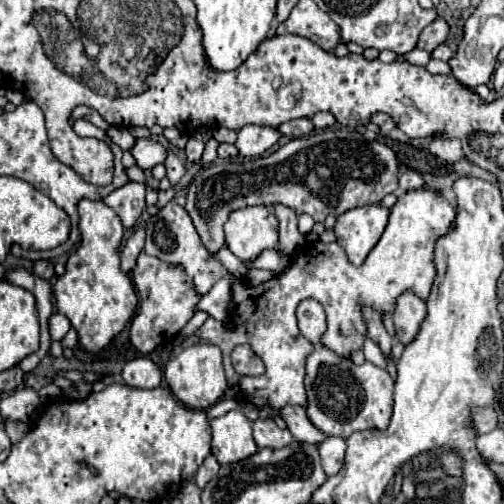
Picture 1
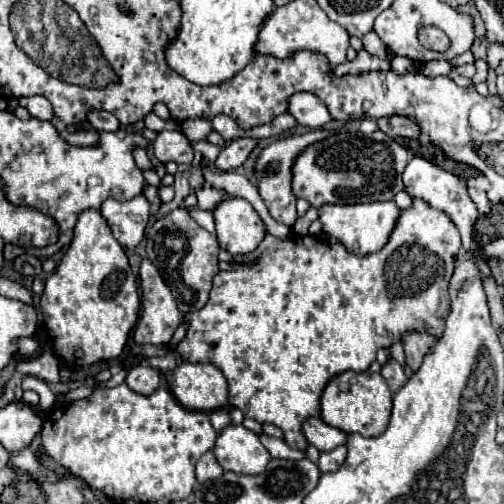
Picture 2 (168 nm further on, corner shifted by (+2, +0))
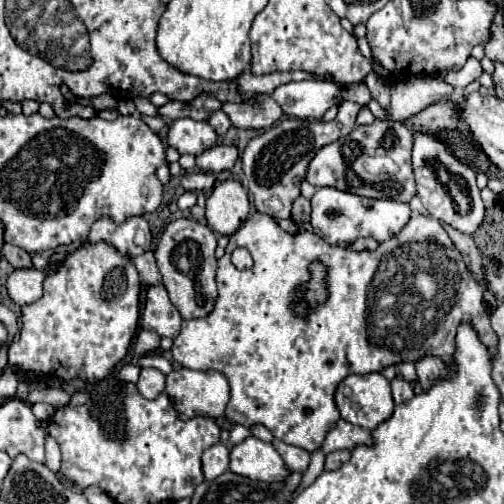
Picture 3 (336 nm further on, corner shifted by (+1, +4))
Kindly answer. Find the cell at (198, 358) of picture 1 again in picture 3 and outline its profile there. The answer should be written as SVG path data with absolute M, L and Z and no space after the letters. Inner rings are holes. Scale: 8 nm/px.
M179 368L173 370L167 376L167 388L165 392L173 398L175 408L179 410L179 416L183 420L199 414L199 416L209 416L209 418L221 418L225 412L225 406L229 402L229 382L221 372L215 370L191 370L191 368Z

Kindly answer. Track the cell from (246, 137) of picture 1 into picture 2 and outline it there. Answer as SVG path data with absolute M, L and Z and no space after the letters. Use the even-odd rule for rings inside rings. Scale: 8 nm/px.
M236 138L232 140L220 154L218 158L214 160L214 166L222 172L228 172L228 170L234 170L238 166L244 164L244 160L248 158L248 154L252 152L252 148L256 146L256 140L254 138Z

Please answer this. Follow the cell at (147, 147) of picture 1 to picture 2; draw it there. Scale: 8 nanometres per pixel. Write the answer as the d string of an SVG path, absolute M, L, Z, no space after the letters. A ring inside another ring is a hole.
M164 130L154 140L154 156L164 164L170 160L176 164L190 164L194 158L194 148L184 132Z

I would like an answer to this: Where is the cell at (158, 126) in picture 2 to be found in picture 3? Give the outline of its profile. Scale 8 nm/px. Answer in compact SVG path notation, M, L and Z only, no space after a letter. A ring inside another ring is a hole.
M133 98L133 102L135 102L137 112L147 114L147 116L157 116L157 118L161 118L161 116L159 116L159 110L157 110L147 98Z

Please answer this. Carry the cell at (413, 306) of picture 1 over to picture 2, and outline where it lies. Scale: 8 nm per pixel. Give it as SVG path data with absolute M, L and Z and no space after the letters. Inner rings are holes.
M410 332L404 336L404 350L406 350L406 362L412 372L416 372L422 366L424 356L428 356L434 350L436 338L428 332Z

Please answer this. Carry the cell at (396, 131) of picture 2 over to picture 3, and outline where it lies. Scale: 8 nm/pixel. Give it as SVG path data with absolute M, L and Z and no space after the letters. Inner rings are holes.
M441 102L441 104L431 104L429 108L423 108L421 112L417 112L417 116L403 120L403 124L411 132L437 132L445 128L457 128L459 120L455 114L455 104Z

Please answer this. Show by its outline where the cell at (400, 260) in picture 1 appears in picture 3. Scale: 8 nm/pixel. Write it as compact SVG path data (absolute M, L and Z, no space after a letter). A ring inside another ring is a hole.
M255 212L231 238L229 238L229 244L225 248L225 256L219 260L219 270L217 270L217 290L219 290L219 296L215 300L215 308L209 316L205 318L191 318L191 320L183 320L181 324L181 332L179 336L173 340L173 360L179 362L181 366L185 368L191 368L191 370L217 370L217 372L223 372L229 380L229 386L231 386L231 400L227 404L227 410L225 410L225 418L229 422L235 422L235 424L245 424L245 426L251 426L251 424L263 424L267 426L275 438L287 442L287 444L293 444L293 446L299 446L299 448L305 448L307 452L313 452L317 448L321 448L321 442L327 434L327 430L339 420L339 410L335 406L335 400L333 400L333 394L335 394L335 388L337 384L349 376L349 374L369 374L369 372L381 372L385 366L391 366L391 364L399 364L403 360L409 360L409 362L415 362L419 360L421 356L425 354L433 354L433 356L439 356L445 364L451 360L453 356L453 350L455 350L455 328L461 320L469 322L477 332L479 332L479 338L481 342L491 350L491 354L495 354L495 344L497 344L497 336L495 332L491 330L489 326L489 310L487 306L483 304L483 288L471 278L463 258L461 258L461 252L457 252L455 244L449 240L449 234L445 232L443 224L435 218L429 218L429 216L423 216L423 214L415 214L411 216L411 220L407 222L407 226L397 234L393 236L391 240L379 244L377 250L365 250L365 252L353 252L353 250L347 250L347 248L341 248L341 246L331 246L327 244L325 240L321 240L317 234L313 232L299 232L299 234L287 234L285 230L279 228L279 224L273 220L273 216L265 216L261 212ZM235 248L247 248L253 256L253 268L251 270L237 270L233 264L231 264L231 252ZM313 262L321 262L327 266L327 274L325 274L325 284L327 284L327 300L311 306L309 314L297 314L295 308L293 308L293 302L297 300L297 290L305 290L307 282L311 280L311 272L309 272L309 266Z

